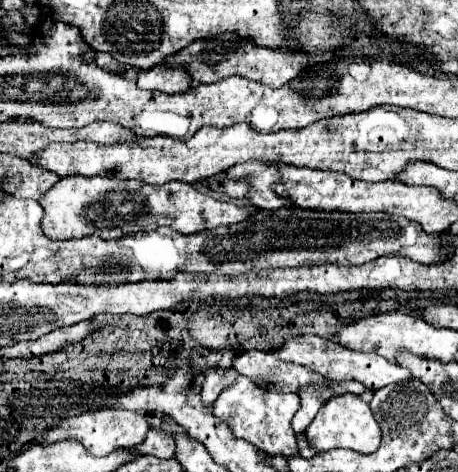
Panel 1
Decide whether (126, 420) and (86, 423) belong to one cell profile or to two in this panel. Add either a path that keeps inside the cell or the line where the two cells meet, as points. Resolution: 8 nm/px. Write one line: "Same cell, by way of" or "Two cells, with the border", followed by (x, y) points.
Same cell, by way of (90, 438)

